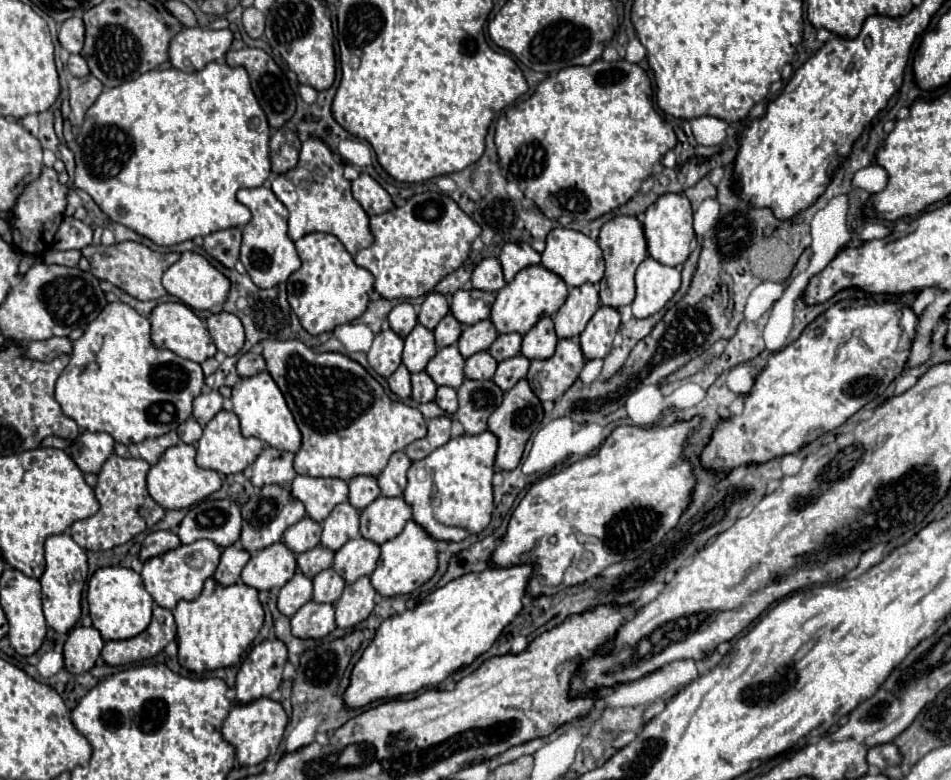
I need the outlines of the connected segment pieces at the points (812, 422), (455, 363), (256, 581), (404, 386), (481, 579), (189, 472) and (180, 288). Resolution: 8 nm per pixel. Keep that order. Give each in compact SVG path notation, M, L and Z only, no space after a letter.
M857 298L853 304L849 300L833 304L821 316L817 316L795 342L775 352L767 360L767 366L757 376L749 398L745 400L743 414L731 416L715 428L711 442L701 454L701 464L717 472L733 470L741 464L763 464L783 454L795 454L817 436L841 426L867 402L881 396L891 384L895 372L885 370L881 360L893 358L897 364L905 364L915 340L917 322L919 318L913 308L903 302L875 302L871 298Z
M447 346L431 358L425 372L433 378L437 386L451 386L457 390L465 380L463 366L465 366L465 360L459 354L457 346Z
M281 542L259 550L241 572L241 580L255 590L273 590L281 588L295 574L295 556Z
M403 364L387 378L387 384L389 384L391 392L403 400L411 396L411 374Z
M521 564L513 568L499 568L491 566L481 572L469 572L465 576L459 576L457 580L451 580L443 588L437 588L433 592L433 600L421 602L411 610L405 610L401 616L387 618L371 644L365 648L361 660L355 664L351 672L351 684L345 692L345 702L351 708L361 708L369 702L381 700L381 698L399 698L407 694L415 694L423 688L433 688L441 684L447 676L451 676L455 670L469 666L477 656L487 652L497 636L503 632L505 626L509 626L515 616L523 610L523 596L527 592L527 582L533 574L533 564Z
M181 442L173 448L169 448L159 458L159 462L155 466L151 466L151 470L147 474L147 488L149 488L151 498L165 510L181 510L181 508L193 506L195 502L201 502L209 494L217 492L221 488L221 478L215 470L199 468L195 464L195 446Z
M183 252L181 258L165 272L163 286L169 294L179 298L183 304L187 304L193 310L213 310L215 306L223 304L227 300L231 282L227 276L223 276L207 258L203 258L197 252Z

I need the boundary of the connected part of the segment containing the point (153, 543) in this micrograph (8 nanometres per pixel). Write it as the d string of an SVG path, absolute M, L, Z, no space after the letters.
M157 530L157 532L151 532L145 536L143 540L143 548L139 552L139 560L145 562L149 558L155 558L155 556L161 556L173 548L177 548L181 542L175 534L167 532L167 530Z

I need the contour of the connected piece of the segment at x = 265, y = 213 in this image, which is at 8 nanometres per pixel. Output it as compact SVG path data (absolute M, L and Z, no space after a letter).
M265 186L243 188L237 192L237 200L245 204L253 214L249 224L243 228L243 244L241 244L241 262L247 274L259 288L271 288L277 286L279 282L285 282L301 266L295 244L287 236L287 218L289 218L287 208L273 194L273 190Z

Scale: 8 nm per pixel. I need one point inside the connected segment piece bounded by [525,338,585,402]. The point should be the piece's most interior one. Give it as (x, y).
(550, 378)

